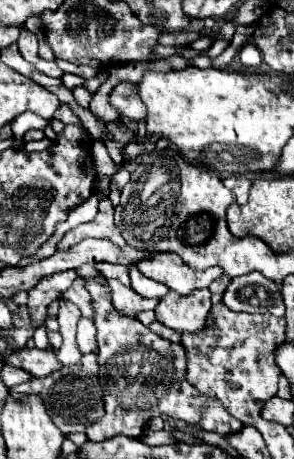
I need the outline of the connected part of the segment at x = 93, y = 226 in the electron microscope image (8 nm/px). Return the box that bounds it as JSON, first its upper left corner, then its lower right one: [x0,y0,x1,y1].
[57,197,125,251]

